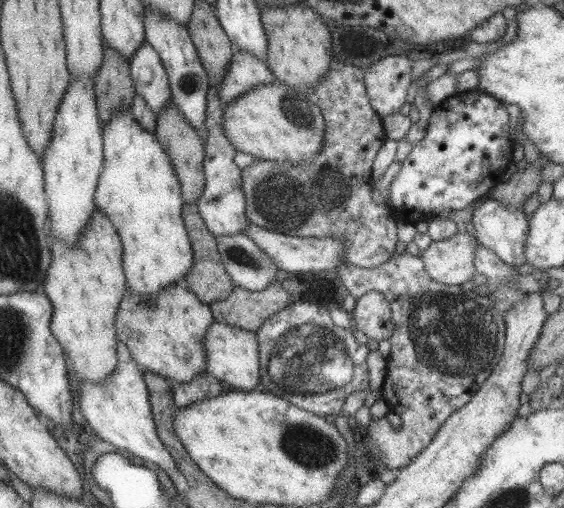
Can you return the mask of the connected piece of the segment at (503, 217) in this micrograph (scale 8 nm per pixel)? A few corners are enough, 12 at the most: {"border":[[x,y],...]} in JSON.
{"border":[[484,197],[470,222],[479,244],[505,264],[525,263],[520,208]]}

